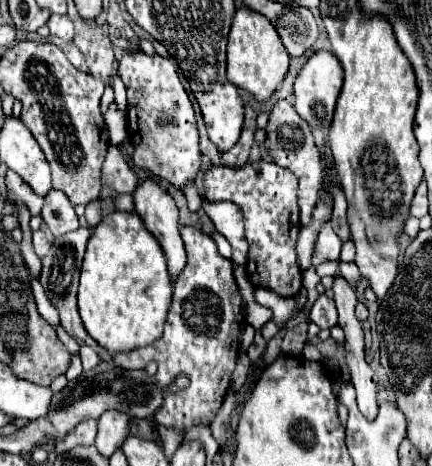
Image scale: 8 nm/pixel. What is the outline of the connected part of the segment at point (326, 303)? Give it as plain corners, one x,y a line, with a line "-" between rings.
320,295
310,311
310,321
314,321
320,329
330,329
338,323
338,315
334,309
334,301
328,295

